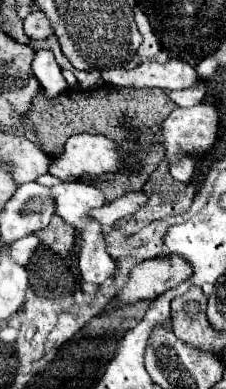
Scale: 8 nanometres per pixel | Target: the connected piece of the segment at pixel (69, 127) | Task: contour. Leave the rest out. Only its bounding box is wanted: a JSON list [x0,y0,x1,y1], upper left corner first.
[26,84,176,202]

